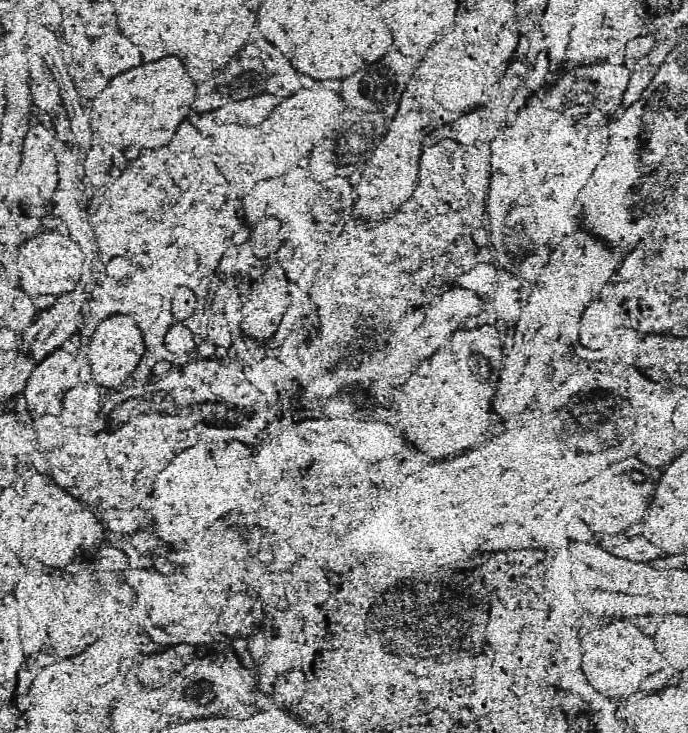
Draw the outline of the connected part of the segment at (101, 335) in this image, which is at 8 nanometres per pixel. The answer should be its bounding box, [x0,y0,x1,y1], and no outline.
[88,314,144,388]

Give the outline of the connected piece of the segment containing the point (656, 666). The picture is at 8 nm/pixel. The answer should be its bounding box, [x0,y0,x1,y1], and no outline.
[584,618,666,698]

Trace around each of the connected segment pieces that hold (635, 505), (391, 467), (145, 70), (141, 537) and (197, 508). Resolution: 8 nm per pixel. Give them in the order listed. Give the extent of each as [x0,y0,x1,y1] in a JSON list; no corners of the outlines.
[[574,458,656,534],[370,456,400,488],[92,56,196,150],[132,530,158,552],[152,442,252,546]]

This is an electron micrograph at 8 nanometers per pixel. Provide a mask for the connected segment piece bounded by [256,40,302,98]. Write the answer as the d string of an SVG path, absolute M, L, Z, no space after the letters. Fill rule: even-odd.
M258 40L256 44L258 44L258 50L260 50L260 58L264 60L264 66L270 74L268 92L272 92L280 98L296 94L302 88L300 72L268 40Z

